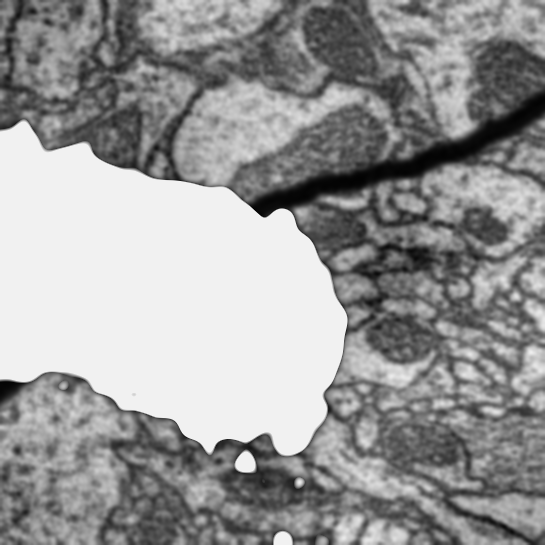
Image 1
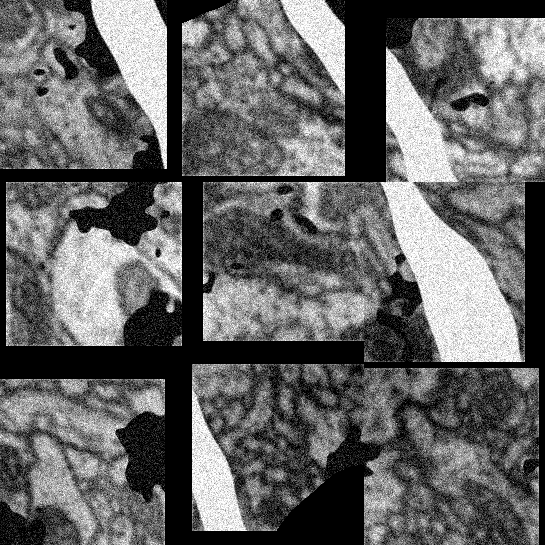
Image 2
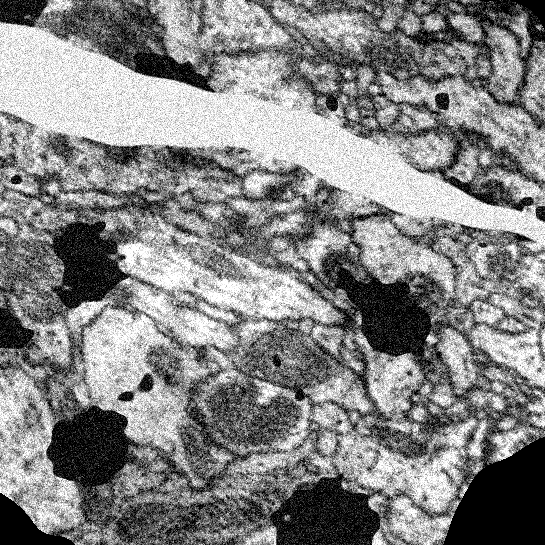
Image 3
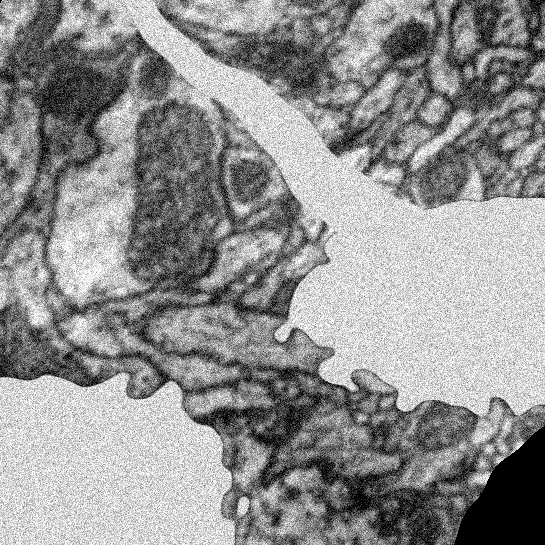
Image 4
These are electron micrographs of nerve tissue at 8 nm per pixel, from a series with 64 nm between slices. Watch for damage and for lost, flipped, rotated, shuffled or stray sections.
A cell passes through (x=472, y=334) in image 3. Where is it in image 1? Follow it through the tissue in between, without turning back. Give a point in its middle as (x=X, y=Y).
(x=542, y=368)

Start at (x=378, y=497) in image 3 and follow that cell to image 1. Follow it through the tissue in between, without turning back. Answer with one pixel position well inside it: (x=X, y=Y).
(x=496, y=157)

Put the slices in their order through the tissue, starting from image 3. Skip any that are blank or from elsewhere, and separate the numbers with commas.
3, 2, 1, 4

